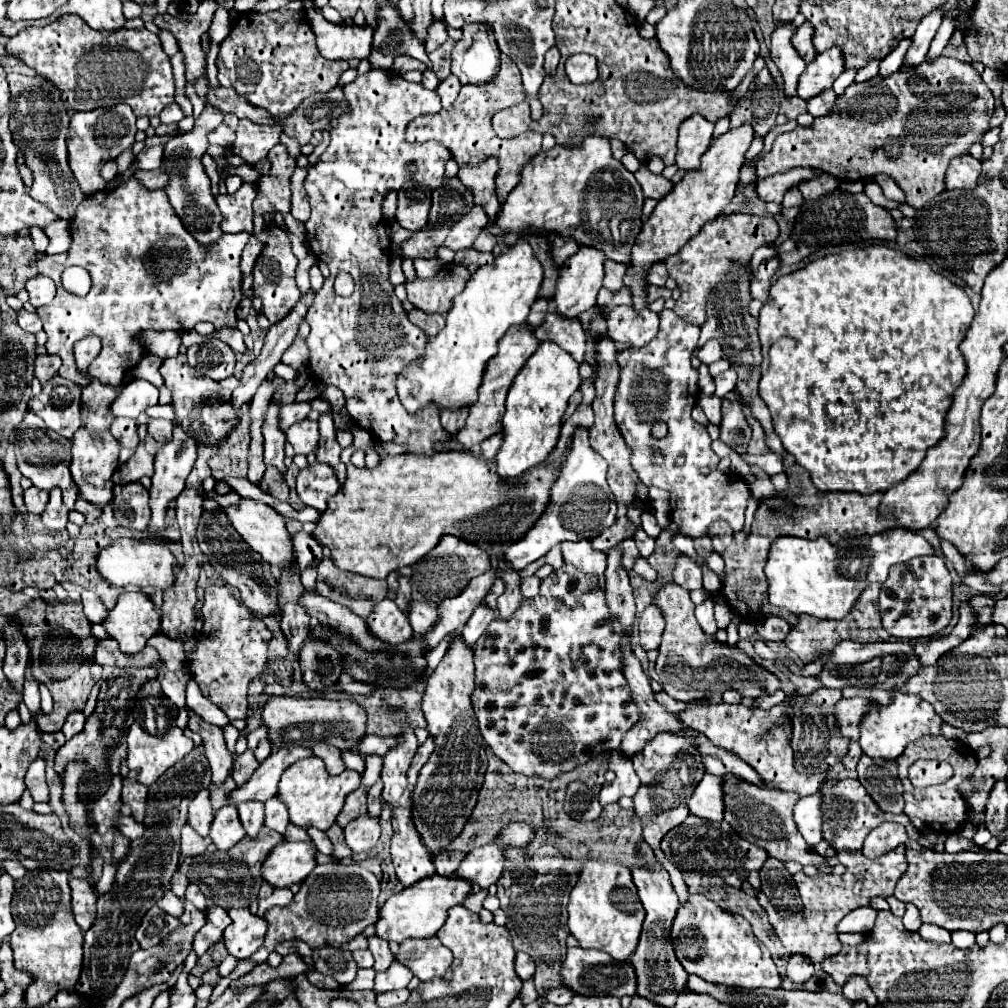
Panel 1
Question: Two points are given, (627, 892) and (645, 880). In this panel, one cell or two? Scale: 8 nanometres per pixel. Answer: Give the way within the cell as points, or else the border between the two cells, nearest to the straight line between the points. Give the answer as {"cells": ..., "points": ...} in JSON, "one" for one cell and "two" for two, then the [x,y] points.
{"cells":"two","points":[[629,963],[632,954],[637,948],[646,915],[643,904],[639,899],[637,886],[633,883],[631,868]]}

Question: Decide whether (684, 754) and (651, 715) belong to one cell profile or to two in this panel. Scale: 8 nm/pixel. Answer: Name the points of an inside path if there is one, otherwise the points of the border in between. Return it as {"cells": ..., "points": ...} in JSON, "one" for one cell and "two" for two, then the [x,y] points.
{"cells":"two","points":[[632,758],[653,737],[656,737],[657,733],[683,733],[684,736],[693,738]]}

